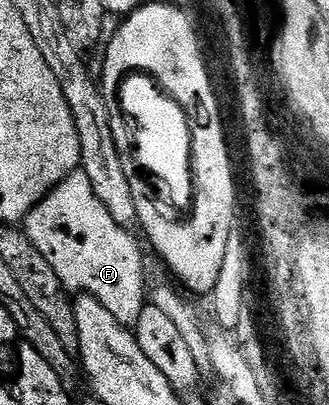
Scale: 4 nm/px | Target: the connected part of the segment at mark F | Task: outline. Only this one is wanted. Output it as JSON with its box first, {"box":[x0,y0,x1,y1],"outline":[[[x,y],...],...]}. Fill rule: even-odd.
{"box":[22,170,146,325],"outline":[[[83,170],[71,172],[58,187],[38,201],[28,219],[23,221],[22,228],[30,242],[38,246],[38,254],[54,266],[54,274],[58,274],[65,288],[77,288],[77,293],[98,298],[118,322],[136,325],[146,307],[144,256],[140,253],[140,244],[129,229],[110,218],[110,210],[102,206]]]}

